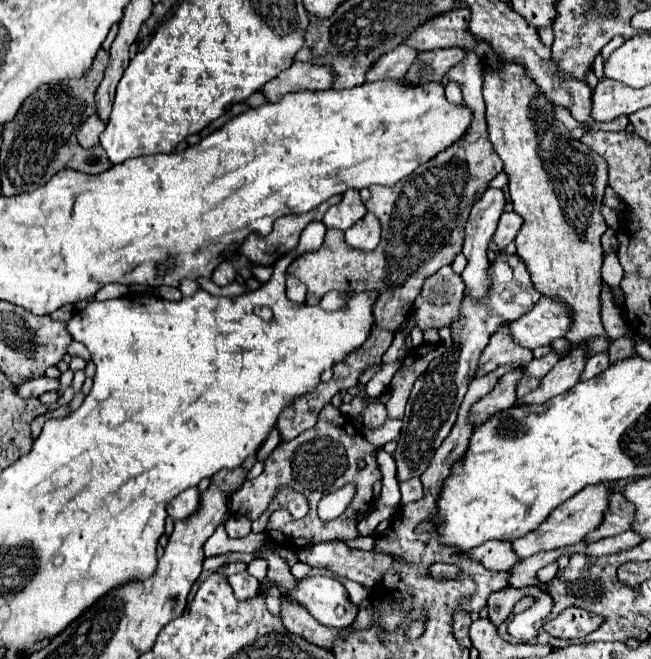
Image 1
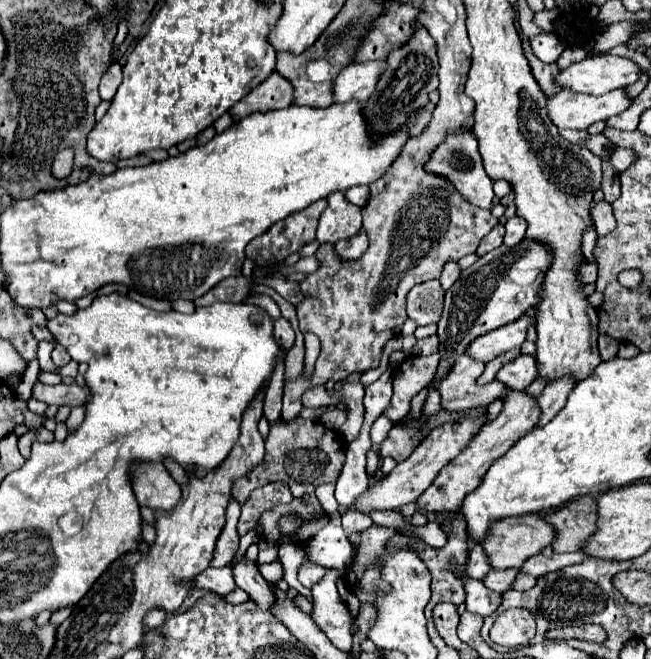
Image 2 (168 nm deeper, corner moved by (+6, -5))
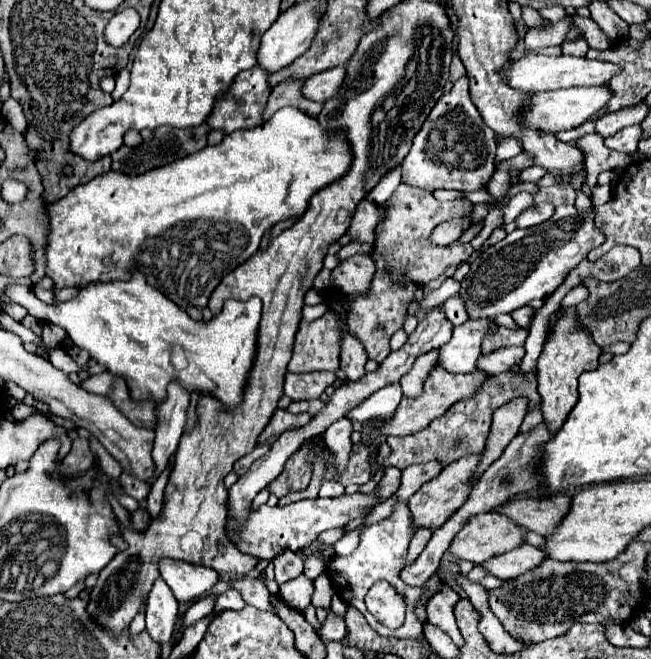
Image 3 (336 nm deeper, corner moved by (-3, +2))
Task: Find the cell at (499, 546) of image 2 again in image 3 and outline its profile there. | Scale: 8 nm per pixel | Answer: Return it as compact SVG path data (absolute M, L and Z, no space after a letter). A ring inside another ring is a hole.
M489 512L489 514L477 514L477 518L469 520L469 526L463 526L461 532L453 538L453 544L449 548L451 554L463 558L463 560L471 560L475 564L487 562L495 556L501 556L505 552L515 550L517 546L525 544L525 526L513 522L509 516L499 514L499 512Z

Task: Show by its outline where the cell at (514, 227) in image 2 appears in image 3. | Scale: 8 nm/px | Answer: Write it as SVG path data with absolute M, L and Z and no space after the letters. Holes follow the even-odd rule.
M535 204L535 206L531 206L531 208L527 208L527 210L523 210L519 216L517 216L517 220L515 220L515 224L517 224L517 228L531 228L531 226L535 226L535 224L541 224L541 222L545 222L545 220L549 220L551 216L553 216L553 206L551 204Z

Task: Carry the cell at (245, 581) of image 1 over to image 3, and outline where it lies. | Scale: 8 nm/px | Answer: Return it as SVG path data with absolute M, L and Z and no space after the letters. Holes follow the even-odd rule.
M161 562L159 570L161 570L161 578L169 584L169 588L173 590L179 602L187 602L203 596L219 580L219 574L213 568L193 566L187 562Z

